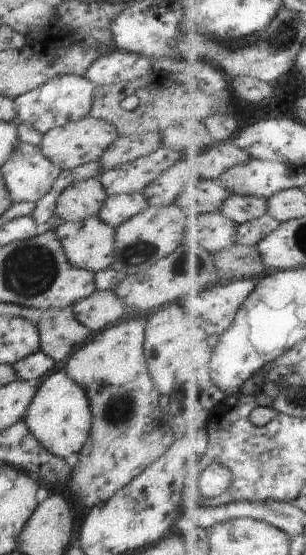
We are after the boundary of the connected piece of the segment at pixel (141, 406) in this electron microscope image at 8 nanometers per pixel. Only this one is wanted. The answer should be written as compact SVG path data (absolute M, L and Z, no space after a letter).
M131 319L105 327L95 338L90 338L71 353L65 364L67 376L76 382L87 395L92 412L89 438L78 452L78 460L72 468L66 484L66 496L77 498L85 510L107 502L121 487L129 484L145 468L159 460L175 442L171 425L163 419L158 400L160 392L151 380L144 357L146 319Z

